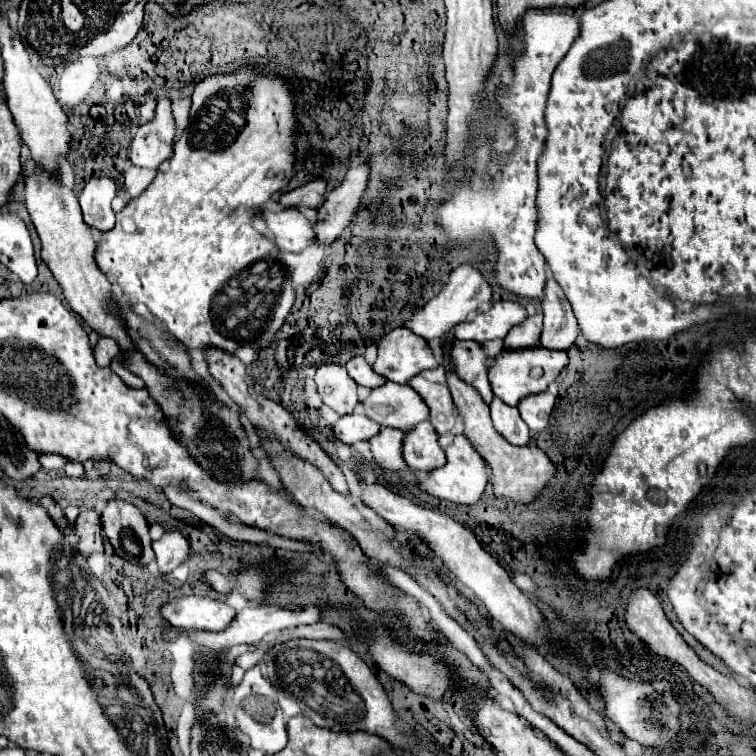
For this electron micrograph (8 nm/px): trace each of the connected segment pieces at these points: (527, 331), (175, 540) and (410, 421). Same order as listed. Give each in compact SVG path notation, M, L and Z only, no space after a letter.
M533 314L533 316L527 316L521 324L513 326L509 330L509 336L505 338L505 348L537 346L537 340L541 336L541 320L543 320L543 314Z
M169 530L163 534L161 540L153 542L153 552L155 552L161 576L171 574L173 568L177 568L191 554L189 542L183 538L179 530Z
M385 382L381 388L373 388L363 400L367 418L379 426L391 426L399 430L409 430L413 424L429 418L429 408L413 388Z

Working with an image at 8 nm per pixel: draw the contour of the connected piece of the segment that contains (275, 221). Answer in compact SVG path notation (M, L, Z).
M263 208L257 216L273 234L279 250L301 252L313 244L313 222L309 222L295 208L283 208L281 212L269 212Z

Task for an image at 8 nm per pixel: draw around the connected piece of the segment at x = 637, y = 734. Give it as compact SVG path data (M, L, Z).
M601 670L601 690L599 692L605 700L605 716L611 718L619 726L619 730L631 740L655 746L659 742L667 742L677 736L681 704L671 692L669 682L665 680L653 682L653 684L629 682L615 672Z

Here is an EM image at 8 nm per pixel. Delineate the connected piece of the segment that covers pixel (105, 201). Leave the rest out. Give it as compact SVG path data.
M91 178L79 194L85 224L101 232L111 230L115 224L115 214L111 210L113 198L115 198L115 182L111 178Z

